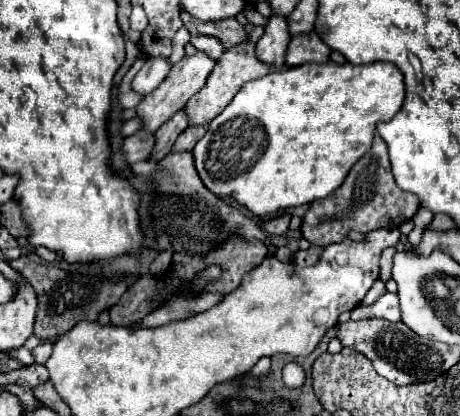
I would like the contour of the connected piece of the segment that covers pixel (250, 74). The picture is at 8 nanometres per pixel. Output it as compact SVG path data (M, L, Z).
M246 24L244 26L246 30L246 40L240 42L240 46L232 46L228 48L220 58L218 58L218 64L216 68L212 70L210 78L206 80L204 88L200 92L196 92L188 104L186 104L186 112L190 116L190 124L196 126L196 124L206 124L210 122L214 116L218 116L228 104L230 100L238 94L238 90L252 78L260 78L260 76L266 76L272 72L272 66L268 66L266 62L258 62L260 58L256 58L256 42L262 38L264 34L264 26L252 26L252 24Z

